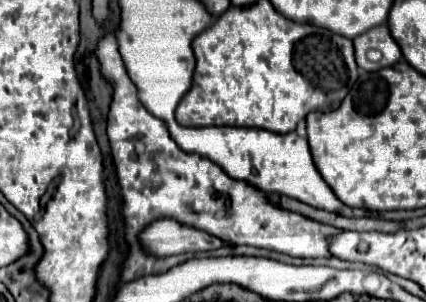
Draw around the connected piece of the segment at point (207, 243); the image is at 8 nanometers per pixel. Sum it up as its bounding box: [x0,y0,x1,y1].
[141,219,223,257]

